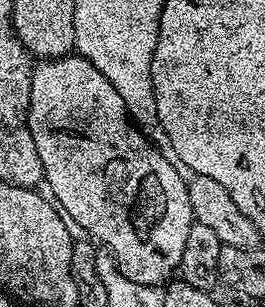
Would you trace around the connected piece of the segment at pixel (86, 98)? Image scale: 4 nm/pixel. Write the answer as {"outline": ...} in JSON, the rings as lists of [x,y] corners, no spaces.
{"outline":[[[72,54],[58,56],[56,60],[45,60],[36,63],[31,74],[31,90],[35,94],[47,92],[46,187],[51,187],[52,194],[57,199],[63,200],[63,208],[72,216],[71,220],[84,227],[88,231],[90,239],[98,242],[110,253],[118,275],[122,279],[137,282],[138,284],[154,284],[156,286],[170,281],[176,275],[181,262],[181,253],[185,250],[185,241],[189,239],[189,230],[193,223],[191,207],[189,206],[188,181],[183,180],[181,174],[177,174],[177,170],[173,170],[173,166],[169,162],[165,162],[165,158],[157,151],[155,145],[140,131],[135,121],[131,119],[131,116],[125,110],[125,102],[121,102],[121,94],[117,94],[117,90],[113,90],[113,82],[109,82],[109,78],[105,78],[105,74],[101,74],[101,70],[97,70],[97,66],[93,66],[93,62],[89,62],[85,57]]]}

